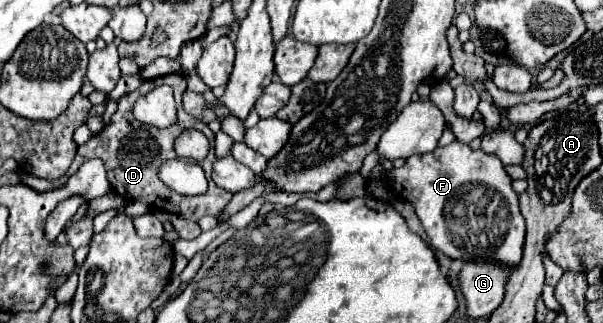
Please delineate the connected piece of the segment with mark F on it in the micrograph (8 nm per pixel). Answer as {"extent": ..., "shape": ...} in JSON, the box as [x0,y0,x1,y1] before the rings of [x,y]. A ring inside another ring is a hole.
{"extent":[337,141,525,265],"shape":[[[455,141],[447,147],[437,147],[429,153],[413,155],[405,161],[403,167],[393,167],[385,171],[381,165],[375,165],[369,177],[361,177],[359,171],[341,177],[337,185],[337,199],[347,201],[353,197],[363,197],[367,193],[367,185],[371,181],[385,181],[397,195],[407,199],[413,207],[425,233],[429,235],[431,247],[445,253],[451,259],[471,259],[471,261],[497,261],[501,265],[519,265],[523,253],[523,237],[525,237],[525,221],[519,211],[519,195],[511,187],[511,177],[505,171],[505,165],[497,155],[489,155],[483,149],[471,149],[467,143]]]}

